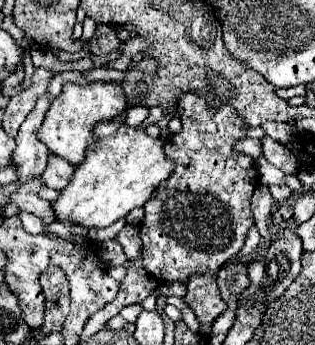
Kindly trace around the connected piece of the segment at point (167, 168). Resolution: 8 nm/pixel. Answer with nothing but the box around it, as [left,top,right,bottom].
[52,119,174,229]

